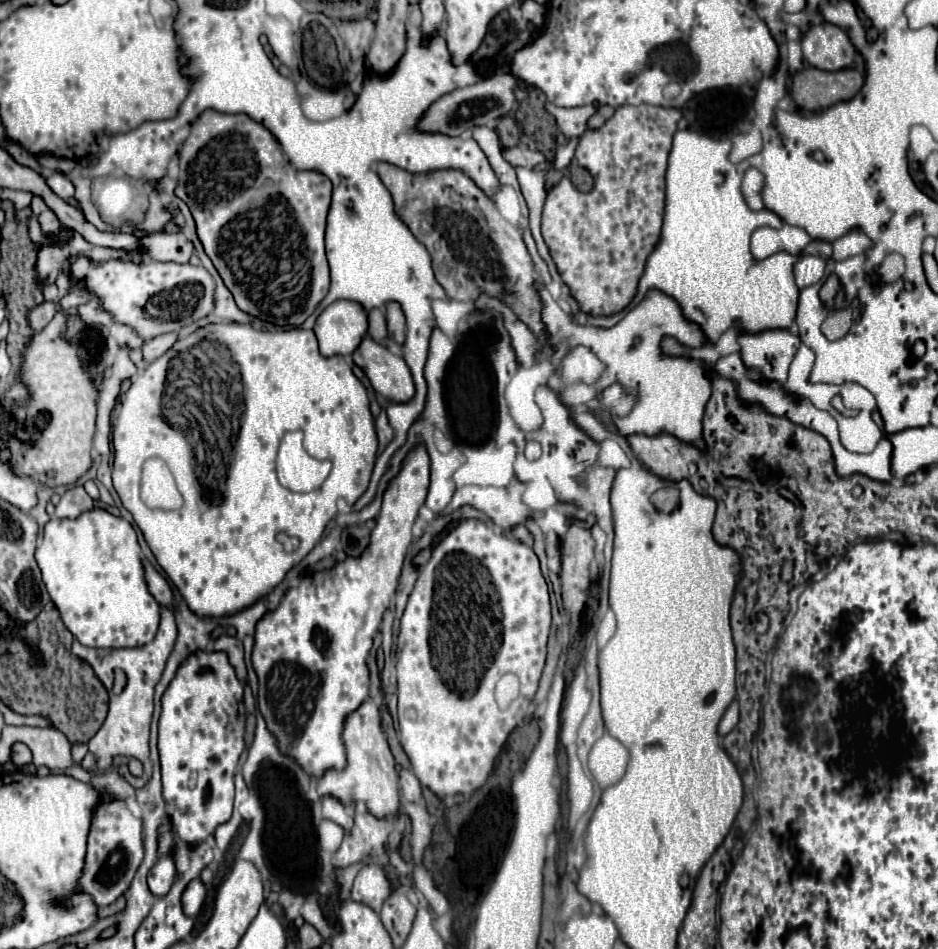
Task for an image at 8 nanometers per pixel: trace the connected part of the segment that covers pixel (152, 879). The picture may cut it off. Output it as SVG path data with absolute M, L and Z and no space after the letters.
M162 855L156 865L152 867L150 875L148 875L148 887L150 891L154 891L154 895L166 895L166 891L170 889L170 885L176 879L176 863L172 855Z

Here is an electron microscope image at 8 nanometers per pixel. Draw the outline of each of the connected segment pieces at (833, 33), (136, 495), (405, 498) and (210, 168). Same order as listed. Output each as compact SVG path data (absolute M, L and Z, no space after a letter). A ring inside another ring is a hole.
M824 23L810 27L810 31L804 35L802 53L806 63L816 69L840 71L854 63L856 47L840 27Z
M214 323L214 325L206 325L204 329L198 329L196 333L192 333L186 339L180 339L170 351L166 351L162 357L158 357L156 361L152 361L142 372L137 372L131 377L130 389L124 394L120 394L118 401L111 414L112 425L112 447L113 447L113 466L112 466L112 482L116 493L122 499L122 505L132 513L138 529L142 531L148 547L152 549L158 565L164 569L164 573L168 575L168 579L174 583L174 587L180 591L180 595L184 597L186 605L190 607L190 611L198 617L228 617L228 615L236 615L248 607L252 607L256 601L260 601L264 595L268 595L282 579L284 575L298 565L312 549L314 545L320 541L326 525L330 519L336 517L338 513L338 499L344 499L348 505L354 505L356 499L366 491L372 469L374 469L374 461L376 461L376 449L378 449L378 439L376 439L376 431L374 431L374 417L370 413L368 407L368 395L364 385L360 383L360 379L352 373L352 367L346 363L346 359L342 355L334 355L334 357L322 357L318 351L318 341L314 331L306 331L306 329L290 329L290 331L260 331L254 329L252 325L240 325L240 323ZM210 347L214 353L214 361L224 363L226 359L234 365L210 365ZM292 429L300 429L304 433L304 445L306 451L316 457L316 459L328 459L332 463L332 471L326 477L326 481L308 493L296 493L290 491L286 487L282 487L278 483L276 477L276 453L278 453L278 445L280 439L284 437L286 431ZM158 460L158 466L163 471L169 471L173 479L176 479L176 487L184 499L183 503L174 509L163 510L154 509L145 504L141 498L141 478L144 461ZM284 531L290 537L298 537L300 545L296 551L286 553L284 545L278 541L278 533Z
M416 447L414 451L408 453L406 461L404 461L404 467L402 471L398 473L398 477L390 483L388 491L384 493L384 501L382 501L382 511L376 519L376 527L372 531L372 539L370 539L370 551L366 551L366 555L362 555L362 559L344 559L342 563L336 563L332 569L328 571L318 571L318 573L312 573L308 577L304 577L300 581L298 587L290 589L286 593L286 597L282 599L282 603L278 605L278 609L266 613L266 617L258 623L256 627L256 643L254 643L254 651L252 651L252 665L254 665L254 671L258 669L258 681L260 681L260 691L258 691L258 707L260 707L260 713L268 725L268 731L276 737L276 743L278 743L278 749L282 755L294 759L294 763L306 771L312 779L320 779L328 769L344 769L346 767L346 749L344 749L344 741L342 741L342 731L344 731L344 721L350 713L354 713L362 703L364 699L368 697L368 685L370 685L370 669L368 669L368 653L372 649L372 637L376 635L380 623L382 623L382 617L384 617L384 611L388 609L390 605L390 599L392 595L396 593L396 587L398 587L398 579L400 579L400 571L402 571L402 563L404 563L404 557L406 557L406 551L412 543L412 525L414 525L414 519L418 515L418 509L420 505L424 503L426 499L426 493L428 493L428 483L430 483L430 459L426 455L426 449L424 447Z
M204 111L198 119L194 119L190 135L184 141L178 157L180 157L180 177L178 177L176 195L190 207L190 211L194 215L194 221L196 221L198 237L200 237L200 241L204 245L204 251L208 253L214 267L222 275L226 287L234 295L236 305L242 311L246 311L248 315L254 315L254 317L258 317L262 321L268 321L268 323L274 323L274 325L280 325L280 327L300 327L314 313L318 303L326 297L328 285L330 285L328 261L326 261L326 253L324 253L326 215L328 215L330 201L332 201L332 183L330 183L330 179L326 179L324 175L314 173L314 171L296 171L296 169L292 169L292 165L284 159L284 151L282 151L282 145L278 143L278 139L266 127L252 121L248 115L226 115L226 113L218 113L218 111ZM264 179L272 179L274 183L268 185L268 187L262 187Z

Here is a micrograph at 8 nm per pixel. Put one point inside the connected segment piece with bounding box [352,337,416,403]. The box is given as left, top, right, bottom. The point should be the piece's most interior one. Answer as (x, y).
(390, 377)

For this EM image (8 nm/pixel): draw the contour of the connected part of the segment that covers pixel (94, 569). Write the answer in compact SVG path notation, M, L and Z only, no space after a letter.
M102 509L84 511L78 519L50 519L36 561L64 625L82 645L142 647L154 639L160 605L144 581L138 537L126 519Z

